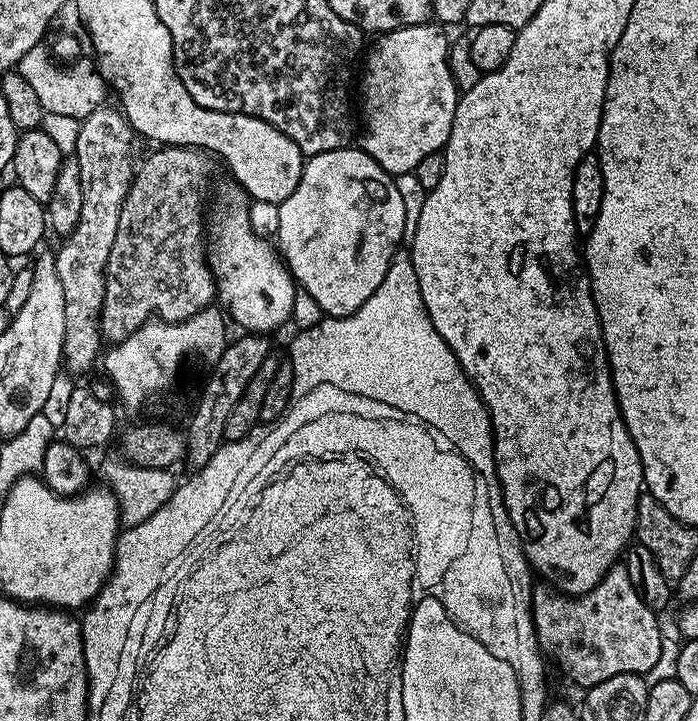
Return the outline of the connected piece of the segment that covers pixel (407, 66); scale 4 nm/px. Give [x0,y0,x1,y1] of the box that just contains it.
[358,22,458,177]

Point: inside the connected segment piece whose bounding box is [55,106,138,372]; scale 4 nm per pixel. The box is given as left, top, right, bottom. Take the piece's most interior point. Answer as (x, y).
(106, 148)

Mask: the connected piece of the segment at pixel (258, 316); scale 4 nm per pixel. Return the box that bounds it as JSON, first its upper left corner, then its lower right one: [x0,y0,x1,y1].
[206,187,298,334]

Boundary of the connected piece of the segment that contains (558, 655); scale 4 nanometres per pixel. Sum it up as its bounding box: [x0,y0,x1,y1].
[530,563,664,690]

